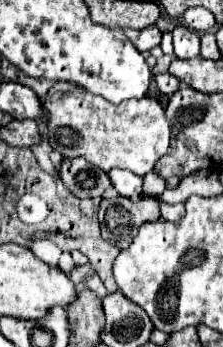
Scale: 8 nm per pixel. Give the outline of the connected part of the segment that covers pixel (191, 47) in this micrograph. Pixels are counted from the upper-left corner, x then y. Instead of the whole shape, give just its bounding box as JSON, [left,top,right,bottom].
[173,24,199,60]

